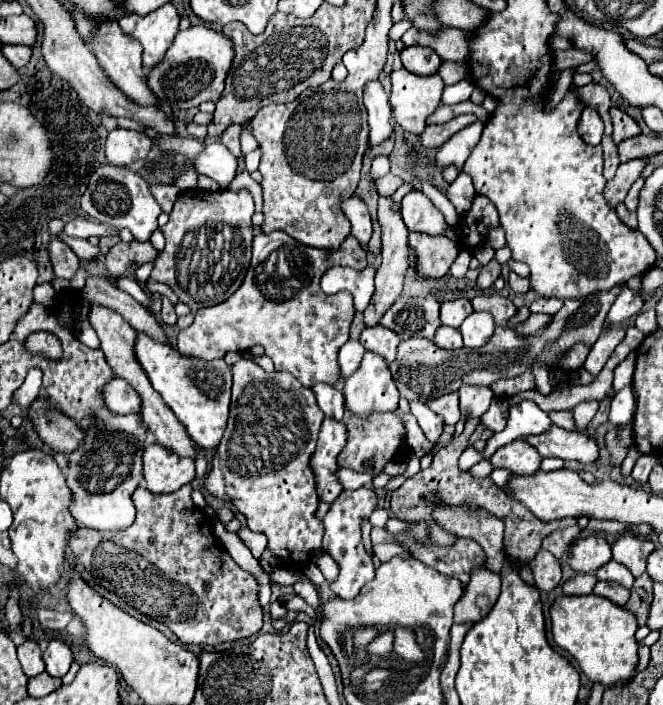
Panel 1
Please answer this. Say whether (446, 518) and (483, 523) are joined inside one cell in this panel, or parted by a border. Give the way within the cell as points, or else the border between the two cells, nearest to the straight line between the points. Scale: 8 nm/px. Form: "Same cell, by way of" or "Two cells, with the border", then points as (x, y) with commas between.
Same cell, by way of (466, 520)

